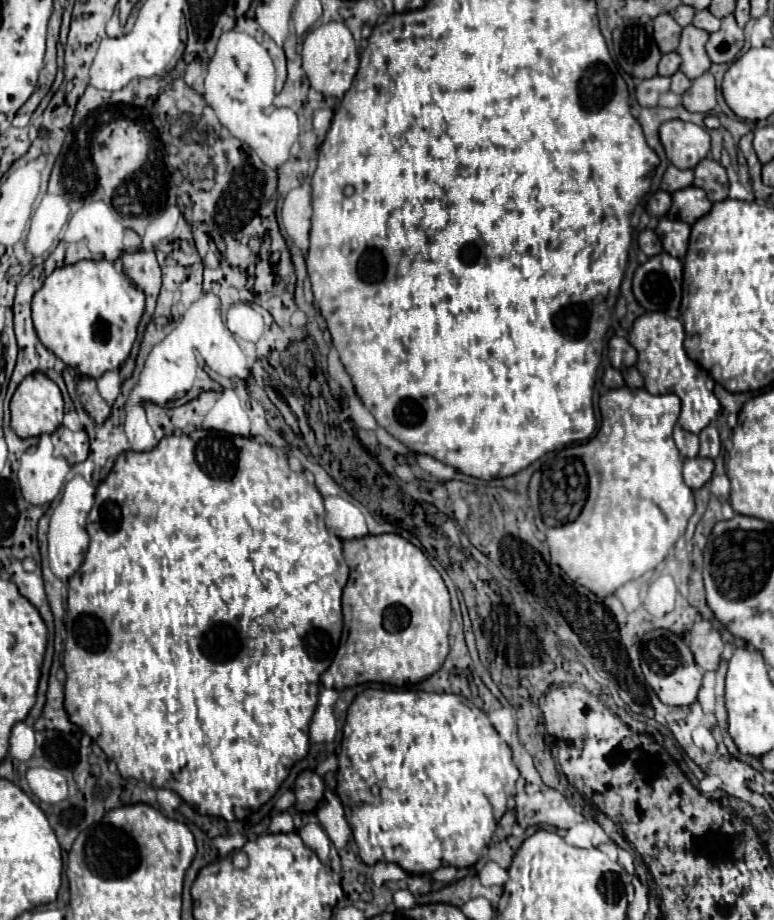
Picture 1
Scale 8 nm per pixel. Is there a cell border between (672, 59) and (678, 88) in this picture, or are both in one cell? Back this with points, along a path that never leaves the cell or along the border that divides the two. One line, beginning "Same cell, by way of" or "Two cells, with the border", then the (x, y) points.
Two cells, with the border (670, 77), (673, 76), (675, 72), (680, 71)

